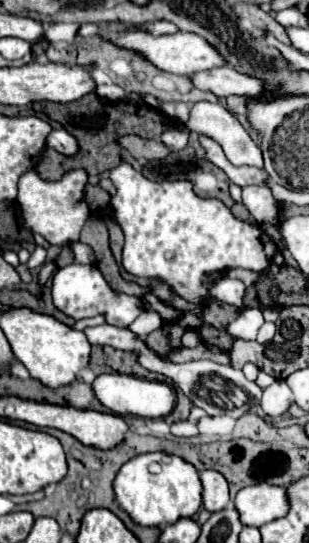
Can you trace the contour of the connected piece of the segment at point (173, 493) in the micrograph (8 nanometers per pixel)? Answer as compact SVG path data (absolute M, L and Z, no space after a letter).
M153 452L139 454L125 462L113 482L115 500L139 526L169 526L181 518L191 518L201 508L201 482L197 470L181 458Z

